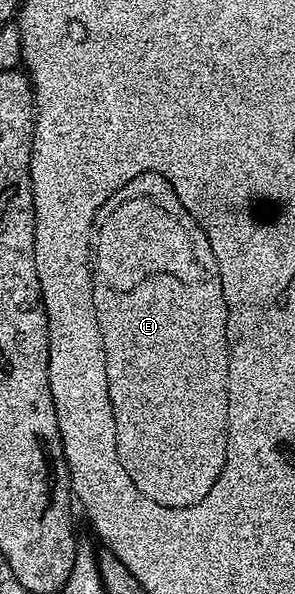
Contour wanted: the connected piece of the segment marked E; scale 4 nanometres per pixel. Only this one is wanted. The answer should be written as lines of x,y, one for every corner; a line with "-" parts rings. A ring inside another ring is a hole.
160,174
138,175
115,190
110,200
106,200
106,204
102,204
102,208
96,213
92,244
92,299
106,355
107,390
110,392
111,410
115,420
115,446
118,448
122,468
125,468
127,476
140,492
156,498
158,503
175,507
185,504
193,506
197,499
206,496
208,486
216,477
216,471
223,461
225,299
218,260
214,260
214,252
210,248
206,232
196,223
194,216
186,212
172,185

